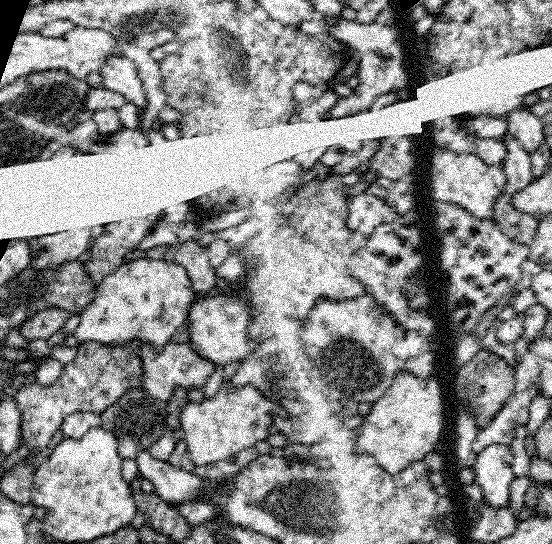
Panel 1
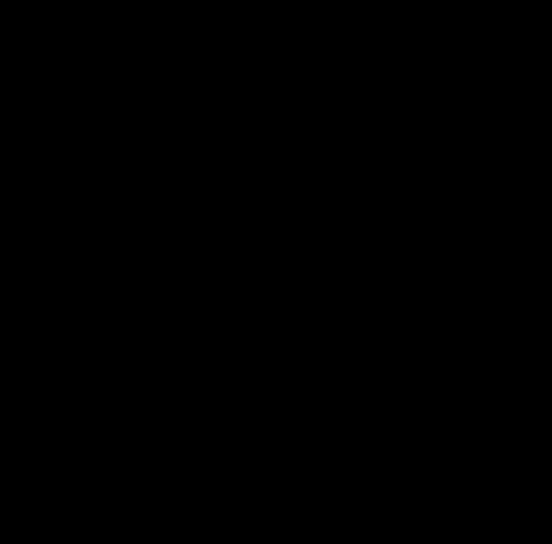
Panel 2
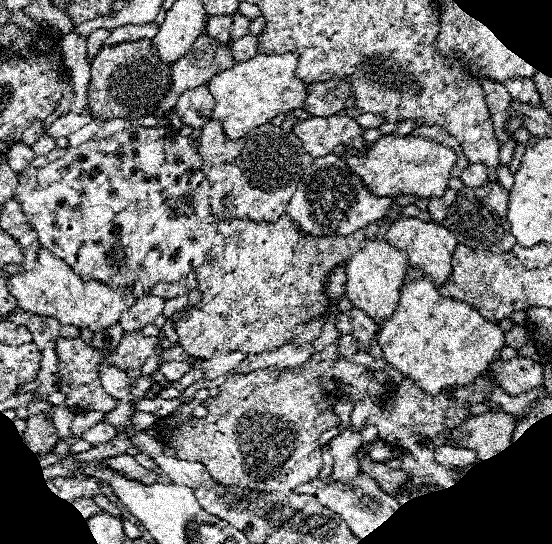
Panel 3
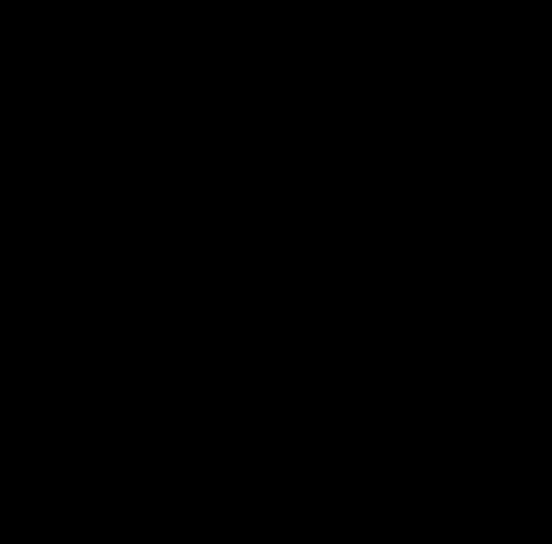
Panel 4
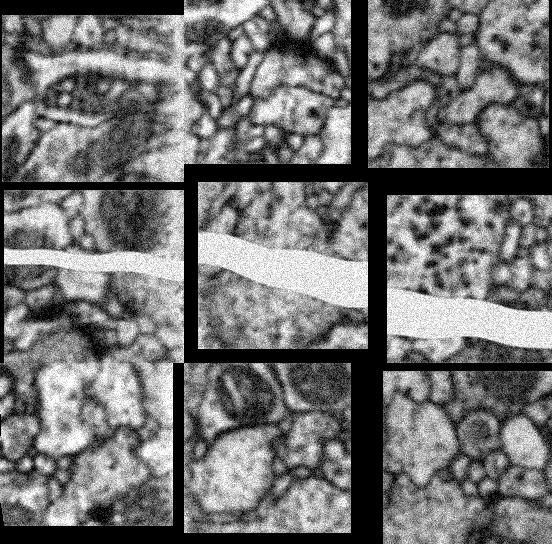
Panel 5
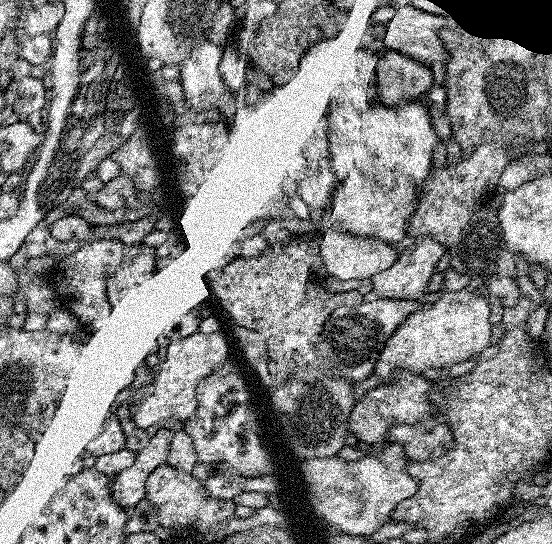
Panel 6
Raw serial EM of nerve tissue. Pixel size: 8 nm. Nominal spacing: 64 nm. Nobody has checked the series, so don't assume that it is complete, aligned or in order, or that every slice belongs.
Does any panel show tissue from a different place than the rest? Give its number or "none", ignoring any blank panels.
none

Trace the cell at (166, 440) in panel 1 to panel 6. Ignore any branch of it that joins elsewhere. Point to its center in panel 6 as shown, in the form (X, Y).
(502, 287)

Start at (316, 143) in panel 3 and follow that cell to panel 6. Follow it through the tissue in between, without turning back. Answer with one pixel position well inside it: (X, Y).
(401, 404)

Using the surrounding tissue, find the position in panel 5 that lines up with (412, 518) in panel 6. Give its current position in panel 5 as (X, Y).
(452, 486)

